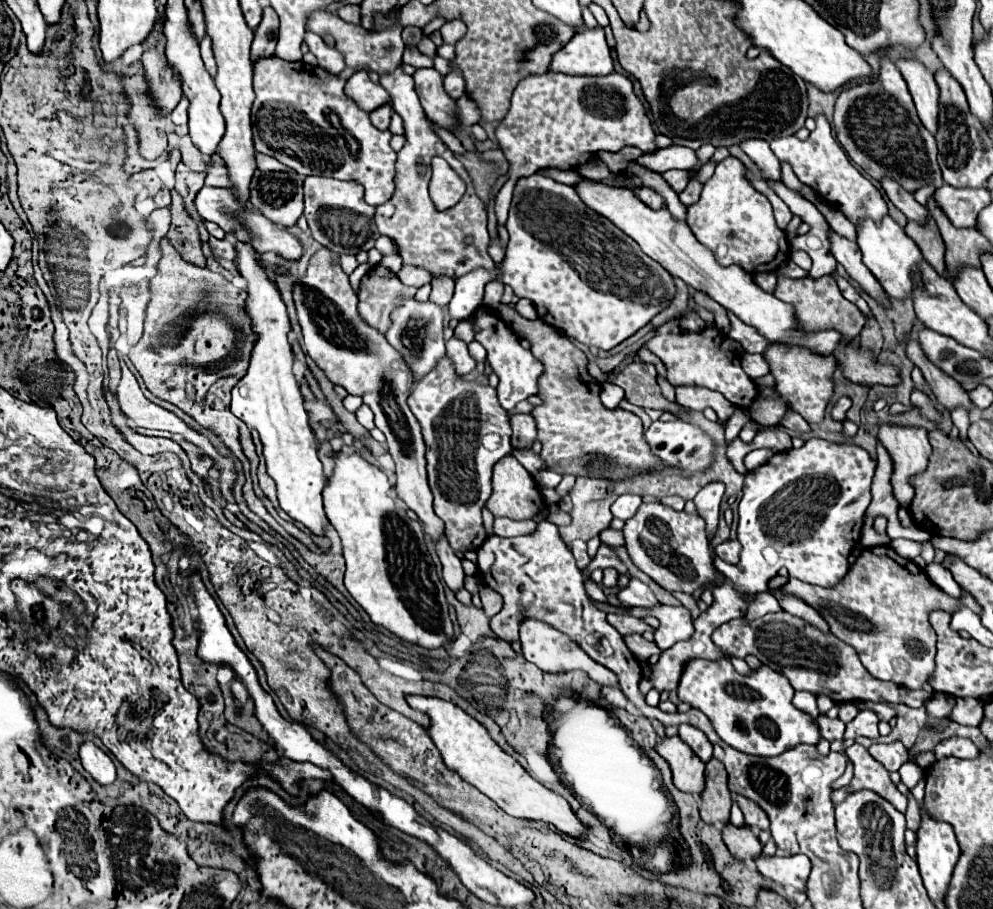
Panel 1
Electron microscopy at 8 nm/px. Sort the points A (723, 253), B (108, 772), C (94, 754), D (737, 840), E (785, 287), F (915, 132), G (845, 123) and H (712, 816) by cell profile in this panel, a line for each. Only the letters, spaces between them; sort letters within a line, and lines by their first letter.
A
B C
D
E
F G
H

